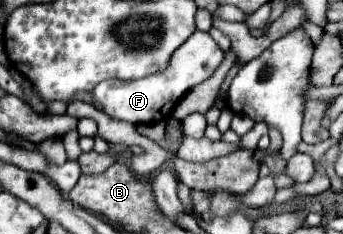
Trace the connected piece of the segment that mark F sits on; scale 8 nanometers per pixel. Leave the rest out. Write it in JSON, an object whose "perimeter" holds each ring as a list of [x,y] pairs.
{"perimeter":[[[194,31],[194,35],[190,35],[190,39],[182,47],[178,47],[178,51],[174,51],[166,71],[158,71],[158,75],[150,75],[136,81],[118,81],[118,79],[102,81],[98,87],[94,87],[92,95],[102,105],[102,111],[112,119],[128,121],[134,125],[156,123],[154,119],[168,117],[174,105],[192,87],[206,81],[218,69],[222,59],[224,59],[224,51],[216,45],[216,41],[204,31]]]}

